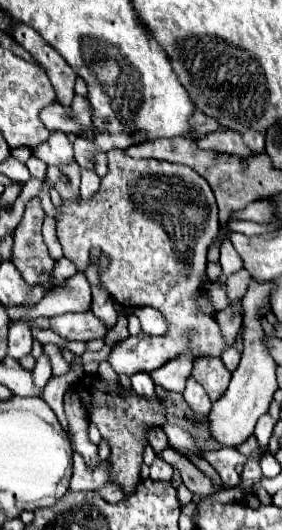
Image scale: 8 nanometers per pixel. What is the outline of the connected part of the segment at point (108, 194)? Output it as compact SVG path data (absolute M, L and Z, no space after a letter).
M123 150L109 152L109 172L101 180L101 188L91 200L75 198L65 200L57 220L57 236L64 257L69 258L77 271L82 271L88 246L99 247L109 258L107 268L103 270L103 288L111 294L117 303L124 307L150 306L159 310L169 324L169 330L163 336L150 336L144 332L129 336L120 341L109 354L109 364L117 374L133 376L135 372L153 372L169 360L189 354L191 358L201 356L221 356L227 348L219 324L213 316L203 314L197 306L197 296L201 292L201 280L207 268L207 250L219 234L217 202L207 180L203 180L195 170L179 164L167 164L161 160L131 160L123 156Z

